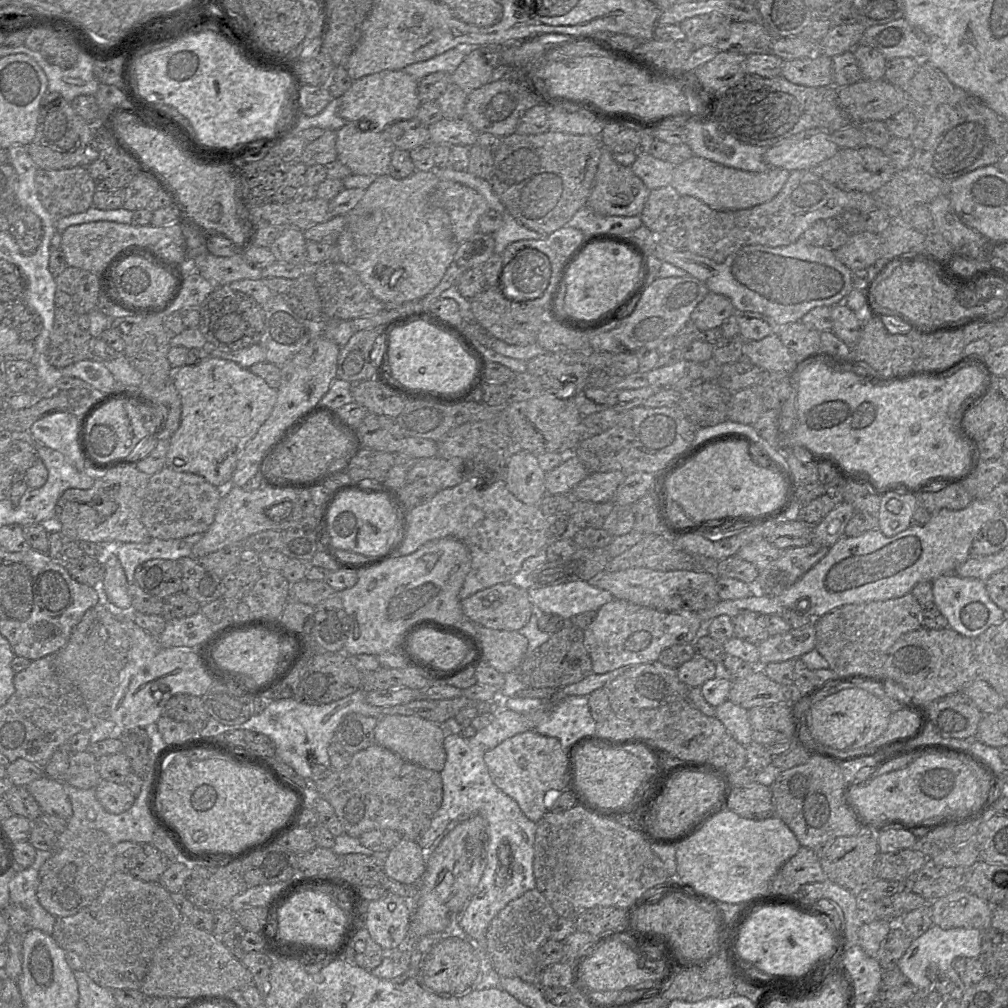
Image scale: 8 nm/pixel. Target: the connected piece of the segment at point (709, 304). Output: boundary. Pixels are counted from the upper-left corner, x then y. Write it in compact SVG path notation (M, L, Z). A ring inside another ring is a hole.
M708 292L690 316L699 331L720 327L722 322L735 313L735 308L724 295Z

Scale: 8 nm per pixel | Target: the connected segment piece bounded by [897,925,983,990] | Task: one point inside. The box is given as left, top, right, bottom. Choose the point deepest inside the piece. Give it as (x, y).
(929, 957)

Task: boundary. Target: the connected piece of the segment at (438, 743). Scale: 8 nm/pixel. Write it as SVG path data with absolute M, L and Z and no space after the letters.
M384 715L378 719L374 729L374 742L403 760L423 768L441 772L446 761L443 747L446 731L441 724L436 724L416 716Z

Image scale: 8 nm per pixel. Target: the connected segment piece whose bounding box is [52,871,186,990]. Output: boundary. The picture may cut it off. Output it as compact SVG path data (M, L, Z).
M115 871L90 905L72 916L56 917L52 937L63 950L80 956L84 971L99 986L140 990L156 949L184 920L171 893L159 882L145 882L130 873Z

